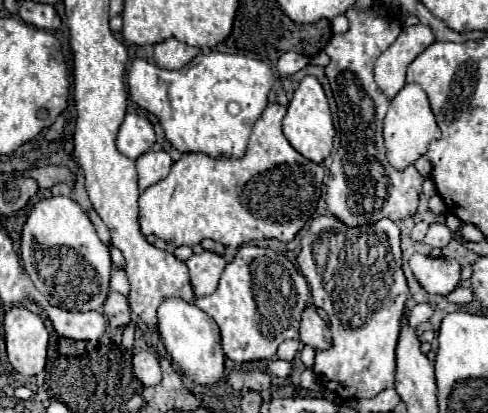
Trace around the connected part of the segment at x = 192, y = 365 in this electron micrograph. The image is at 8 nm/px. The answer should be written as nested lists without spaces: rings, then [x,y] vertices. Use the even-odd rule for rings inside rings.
[[[165,299],[165,303],[161,303],[161,307],[157,309],[157,315],[159,315],[159,335],[165,343],[165,349],[171,355],[173,363],[179,365],[183,375],[205,387],[217,385],[223,379],[225,371],[225,355],[219,343],[217,323],[199,307],[189,305],[183,299]]]

